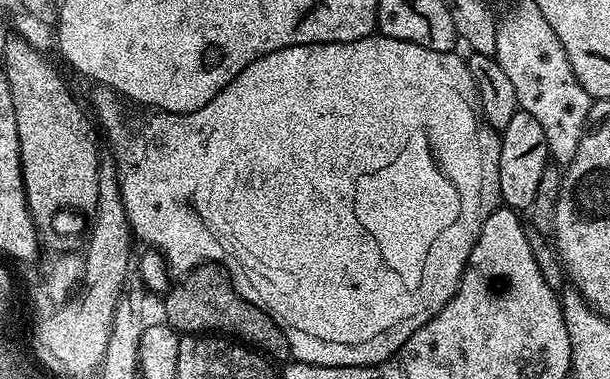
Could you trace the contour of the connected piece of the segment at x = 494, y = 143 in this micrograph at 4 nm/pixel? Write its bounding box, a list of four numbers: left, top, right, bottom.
[91,34,501,349]

